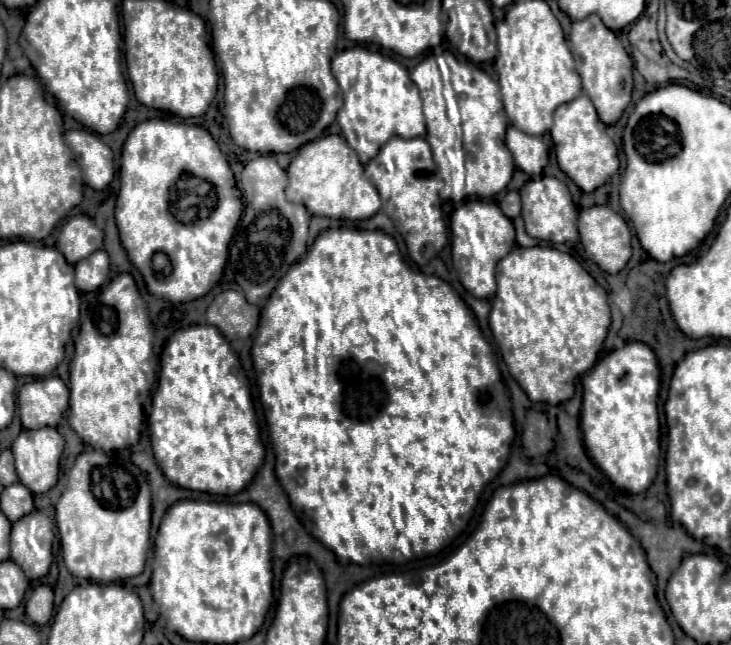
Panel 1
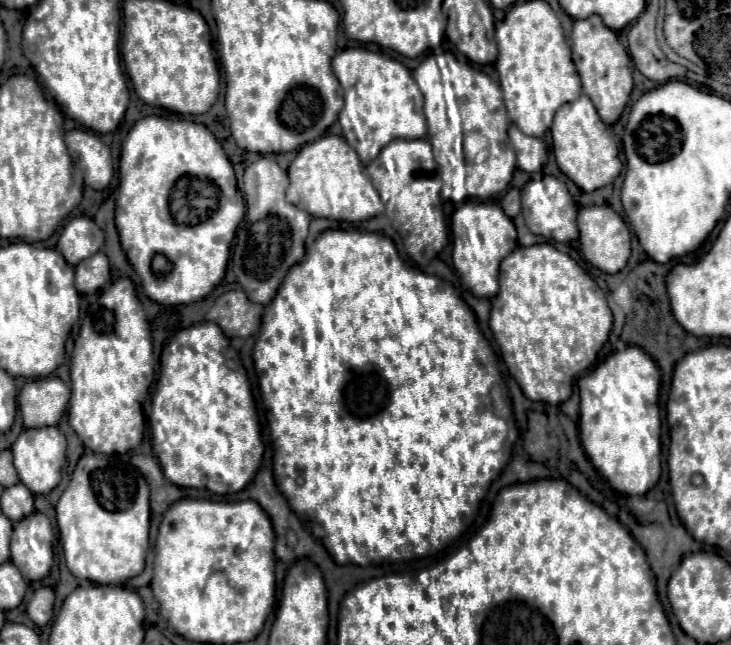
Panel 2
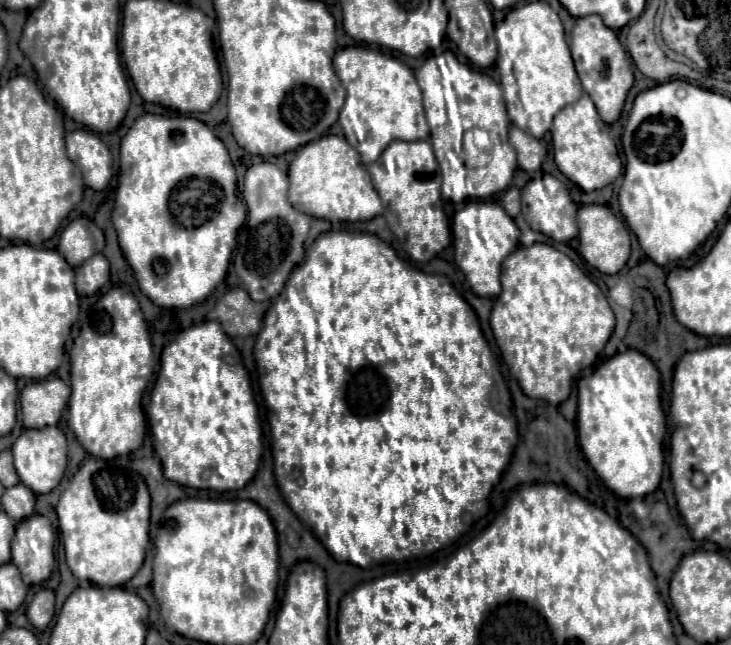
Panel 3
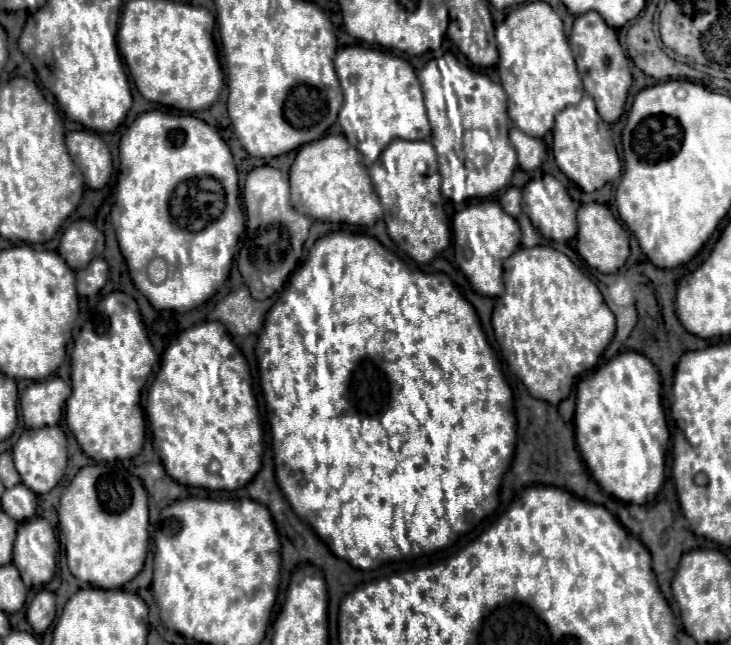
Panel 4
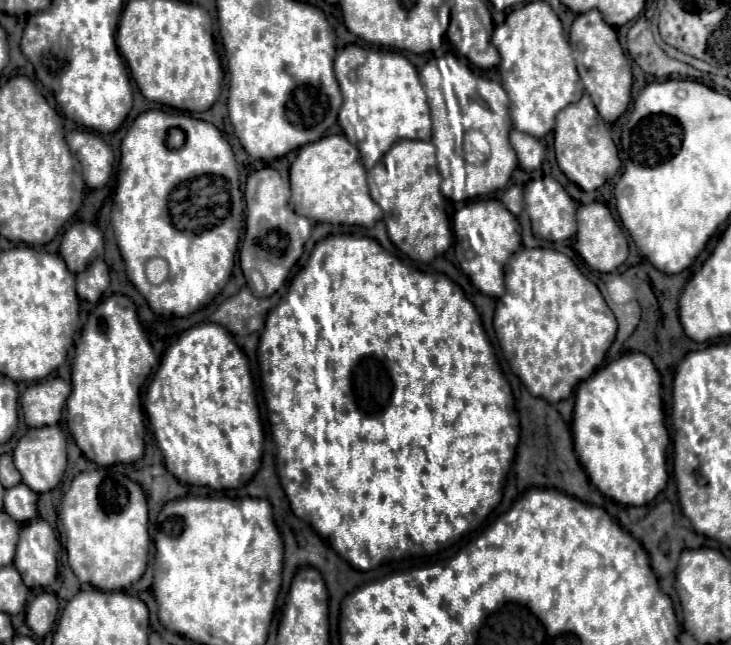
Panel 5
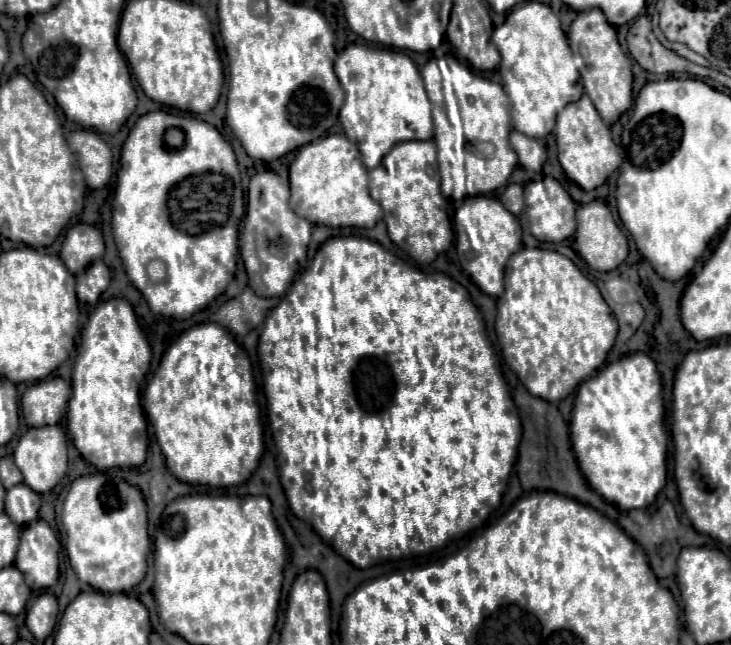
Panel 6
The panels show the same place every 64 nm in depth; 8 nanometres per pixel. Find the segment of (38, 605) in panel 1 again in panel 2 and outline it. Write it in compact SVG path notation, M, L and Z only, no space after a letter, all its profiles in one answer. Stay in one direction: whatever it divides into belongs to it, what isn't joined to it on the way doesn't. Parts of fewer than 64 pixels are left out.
M42 586L30 598L26 606L26 614L36 626L46 626L52 620L52 612L54 612L54 590Z

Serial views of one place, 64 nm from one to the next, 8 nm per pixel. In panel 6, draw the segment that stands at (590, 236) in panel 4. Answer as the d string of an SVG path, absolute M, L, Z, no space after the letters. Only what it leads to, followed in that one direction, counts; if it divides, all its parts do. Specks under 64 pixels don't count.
M594 200L590 204L582 204L576 212L576 220L578 220L578 230L576 230L574 248L594 270L608 272L624 262L624 258L628 256L628 240L622 234L622 230L618 228L612 212L608 210L608 206L604 202Z

